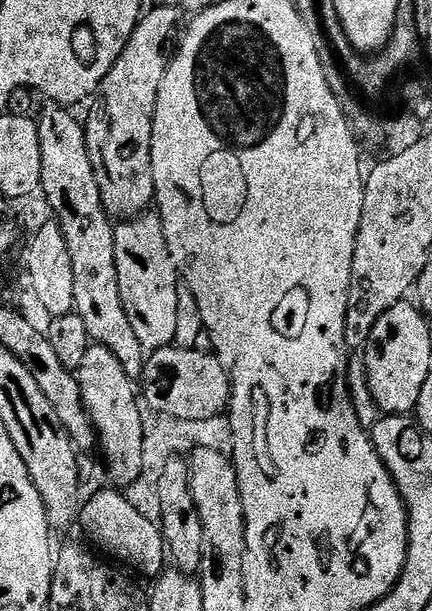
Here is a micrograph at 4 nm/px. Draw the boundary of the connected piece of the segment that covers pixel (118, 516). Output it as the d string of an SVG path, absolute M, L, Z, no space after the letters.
M116 490L98 491L89 502L87 499L81 505L78 522L81 527L84 525L89 540L93 542L91 545L107 555L109 559L117 563L125 562L125 564L120 563L125 567L133 566L128 568L135 571L137 575L145 574L149 580L155 580L164 573L166 547L163 529L155 521L147 519L138 508L134 508L127 500L126 493Z

